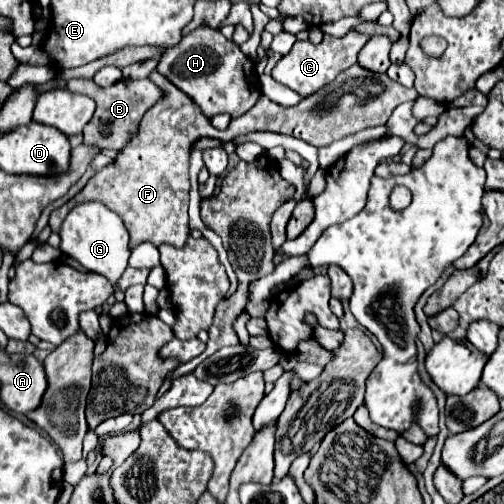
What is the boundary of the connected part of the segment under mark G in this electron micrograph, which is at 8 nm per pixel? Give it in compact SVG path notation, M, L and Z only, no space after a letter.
M83 202L75 206L63 220L59 236L61 236L61 250L73 260L77 260L83 268L103 274L113 284L125 272L129 256L131 256L129 232L123 220L115 212L111 212L107 206L99 202Z

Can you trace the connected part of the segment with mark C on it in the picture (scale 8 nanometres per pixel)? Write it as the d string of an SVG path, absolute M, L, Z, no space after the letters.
M357 30L345 34L343 38L335 38L335 36L323 36L321 44L311 44L309 40L305 42L295 42L291 52L287 56L283 56L277 66L273 68L273 80L281 82L285 86L289 86L291 90L295 90L301 96L311 96L313 92L317 92L319 88L323 88L325 84L333 82L339 72L345 72L345 68L357 64L357 54L361 52L361 48L369 42L371 36L361 34Z

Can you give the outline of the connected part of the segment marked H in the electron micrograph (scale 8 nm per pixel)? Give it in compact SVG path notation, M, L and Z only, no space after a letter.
M197 26L193 32L181 38L181 44L169 48L161 56L157 72L161 72L179 90L183 90L207 118L213 118L221 112L237 118L245 114L261 96L259 80L251 60L245 58L233 40L225 38L219 30L209 26Z

